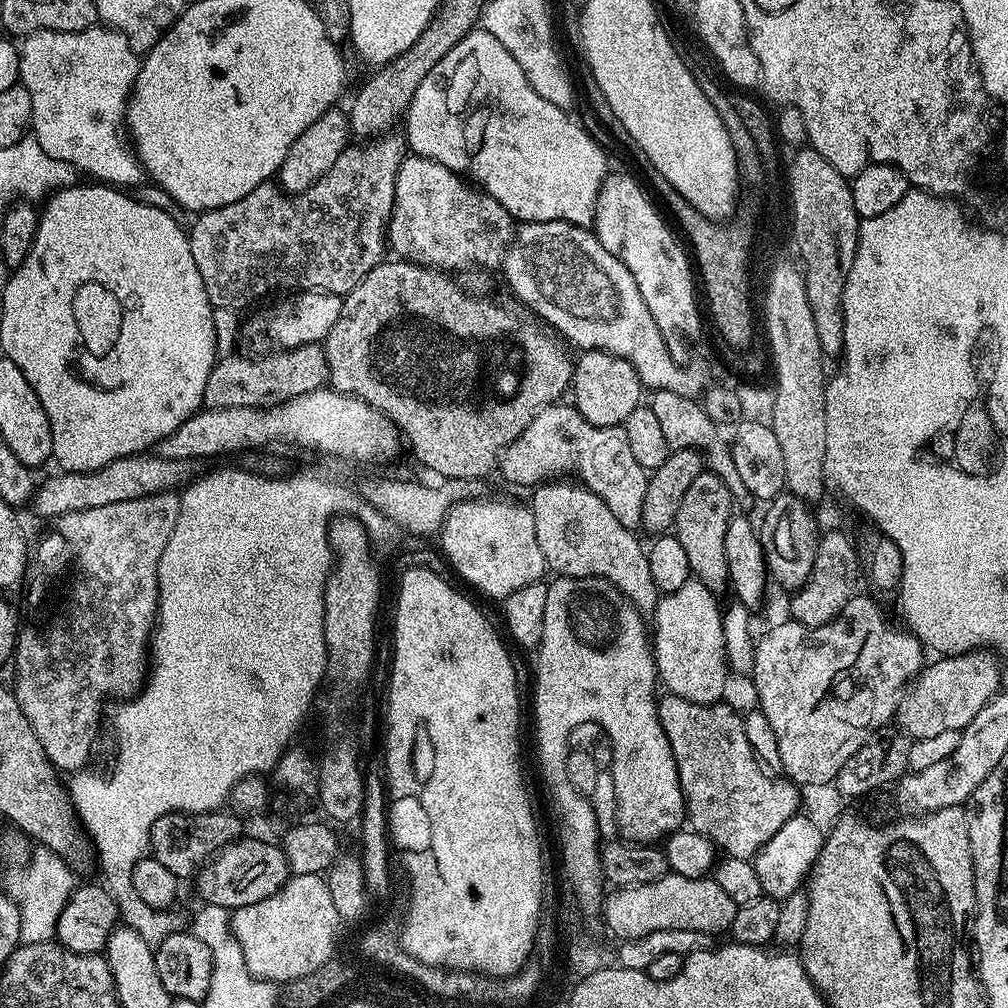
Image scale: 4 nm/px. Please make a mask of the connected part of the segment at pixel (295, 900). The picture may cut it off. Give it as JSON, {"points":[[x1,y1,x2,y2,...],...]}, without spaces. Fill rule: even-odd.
{"points":[[320,874,289,875,287,882,270,898,231,913,230,934,238,942,248,967,257,980,270,980,287,986,293,980,318,970,337,955,336,935,342,929,334,898,330,898,327,879]]}

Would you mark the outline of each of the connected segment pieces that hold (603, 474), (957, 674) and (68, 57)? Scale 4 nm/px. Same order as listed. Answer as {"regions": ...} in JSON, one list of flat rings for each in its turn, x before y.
{"regions":[[[571,403,549,404,537,412,526,430,522,430,516,441,504,449,498,461,498,472,512,484,531,486,539,485,553,474,576,472,575,479,598,494,598,498,602,498,602,502,614,510,614,518,618,518,622,526,633,530,641,527,642,502,646,498,649,473,634,458,625,429,620,426,594,426,586,422,586,418,582,418]],[[977,650,975,652,963,652,961,656,944,656,936,658,921,671,915,680,907,685,906,691,900,697,900,704,896,707,894,717,899,731,912,740,922,738,934,738,937,734,946,734,946,730,960,732,971,719,988,705,988,701,1001,691,1000,667,1001,661,991,651]],[[97,26,87,28,79,32,35,32,32,36,23,37,19,45,20,50,20,83,26,90,30,90,30,102,34,102,32,111,31,135,50,154,50,158,58,158,75,168,77,173,86,175,96,182,103,182,109,186,128,186,124,184,139,185,145,179,146,173,144,167,140,165,140,157,136,155,129,137,126,135,126,113,128,111,128,98,132,95,132,88,136,84,136,79,140,73,141,57,126,42,126,38,120,32,117,32,107,26]]]}

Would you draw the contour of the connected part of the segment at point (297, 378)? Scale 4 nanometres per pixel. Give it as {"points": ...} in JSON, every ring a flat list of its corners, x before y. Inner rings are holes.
{"points":[[319,343,303,344,300,348,281,351,280,356,264,356,261,360,243,360,238,354,221,355,216,365,210,370,210,378,206,378,203,407,207,408,267,408,274,404,283,404,315,388,325,387,328,378,328,363,324,357,323,347]]}

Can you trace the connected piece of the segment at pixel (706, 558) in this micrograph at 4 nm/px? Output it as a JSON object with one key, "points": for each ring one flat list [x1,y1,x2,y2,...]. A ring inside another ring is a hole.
{"points":[[707,470,700,472,690,485,690,490,678,506,674,535,686,549,692,576,701,580,711,592,723,593,729,587,728,567,726,566,726,526,734,515,734,501,726,482]]}

